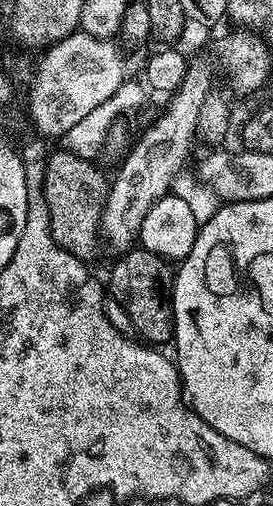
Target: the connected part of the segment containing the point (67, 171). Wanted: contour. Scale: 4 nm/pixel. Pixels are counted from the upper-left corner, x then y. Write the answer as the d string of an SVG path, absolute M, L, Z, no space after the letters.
M60 148L60 153L52 152L47 159L44 179L45 201L49 207L49 223L51 234L55 242L65 251L69 251L74 257L82 261L90 262L91 256L99 249L99 233L103 229L103 212L105 211L109 177L98 169L96 162L86 161L68 148Z

